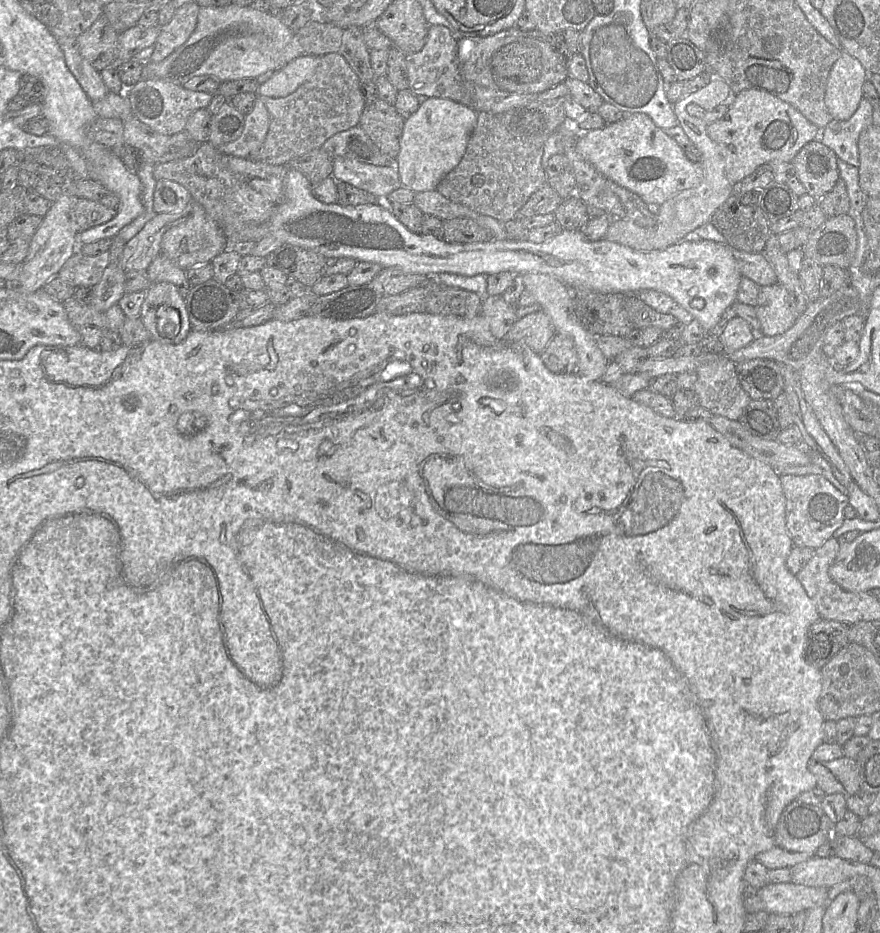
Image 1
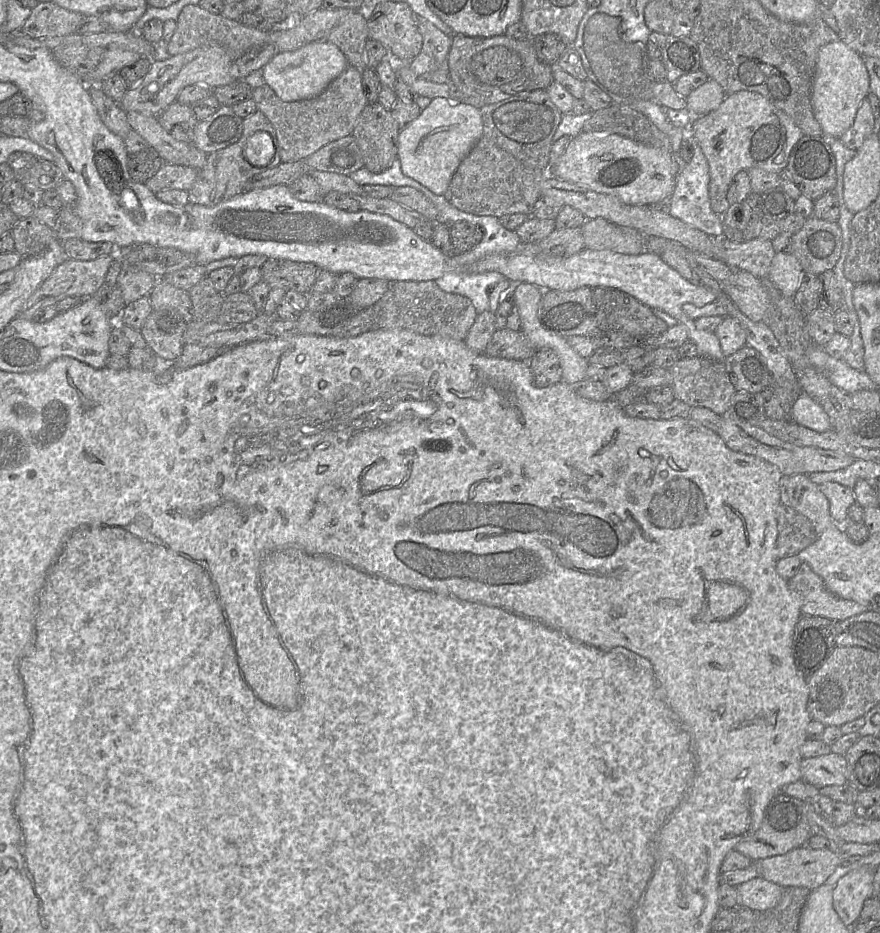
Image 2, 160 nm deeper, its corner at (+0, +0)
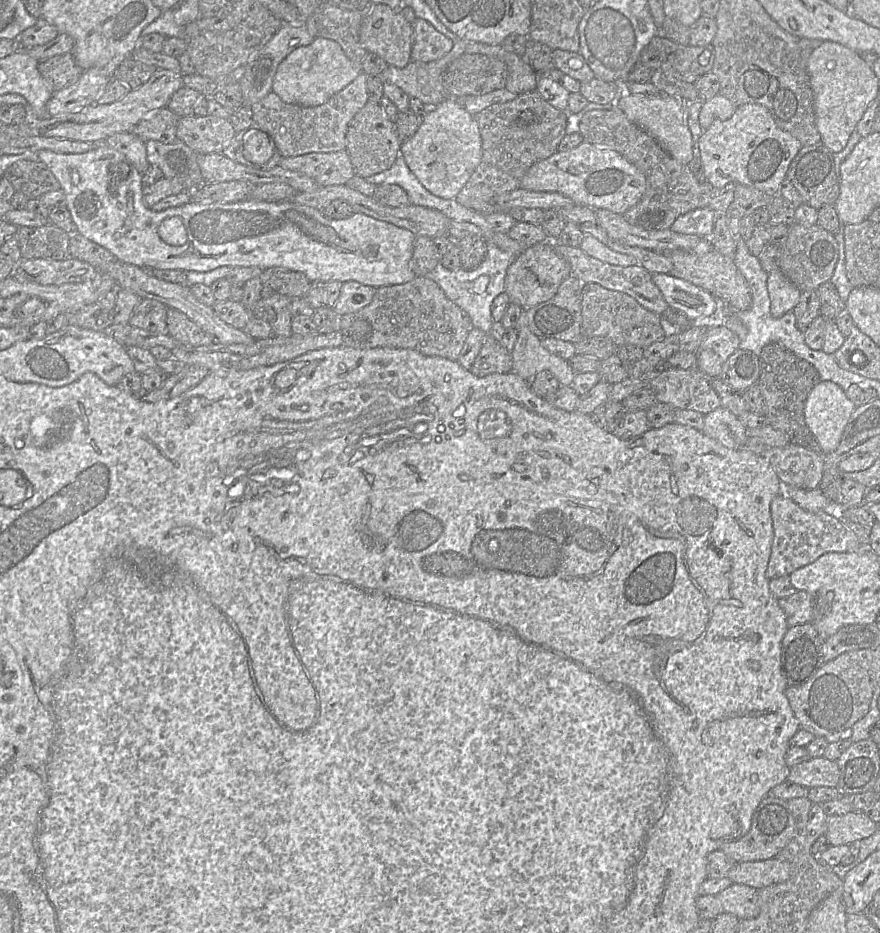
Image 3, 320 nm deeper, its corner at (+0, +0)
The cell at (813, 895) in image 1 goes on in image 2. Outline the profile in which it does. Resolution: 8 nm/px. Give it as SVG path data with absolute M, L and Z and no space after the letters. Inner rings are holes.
M761 876L752 878L738 886L739 907L748 907L762 912L775 907L781 900L784 888Z

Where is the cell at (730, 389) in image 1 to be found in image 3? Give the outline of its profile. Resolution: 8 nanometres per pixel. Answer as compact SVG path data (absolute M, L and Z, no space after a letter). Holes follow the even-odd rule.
M697 366L690 369L667 368L647 385L657 402L676 410L693 410L703 415L721 407L711 378Z

